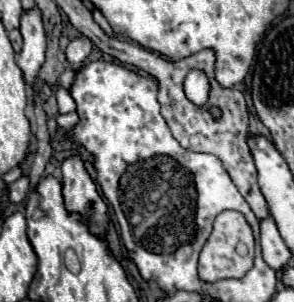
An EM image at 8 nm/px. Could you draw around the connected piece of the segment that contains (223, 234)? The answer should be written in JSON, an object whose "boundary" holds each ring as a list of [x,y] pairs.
{"boundary":[[[227,211],[217,215],[213,223],[213,233],[199,257],[199,279],[205,283],[217,283],[221,279],[243,277],[245,271],[249,269],[249,263],[245,263],[245,253],[255,253],[255,237],[245,217],[237,211]]]}

